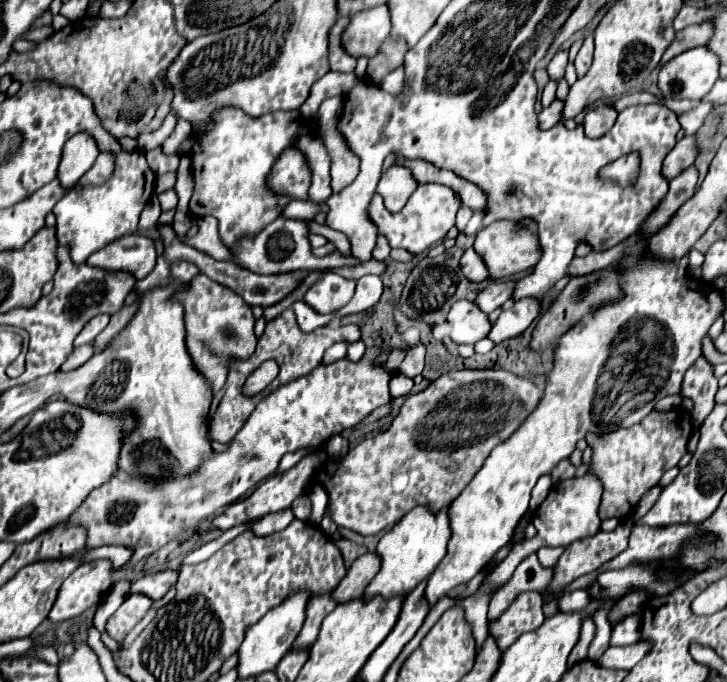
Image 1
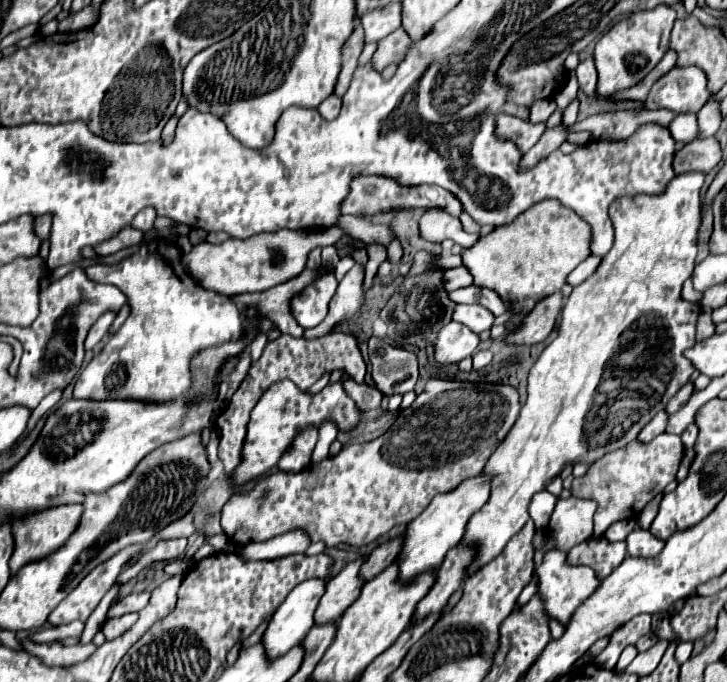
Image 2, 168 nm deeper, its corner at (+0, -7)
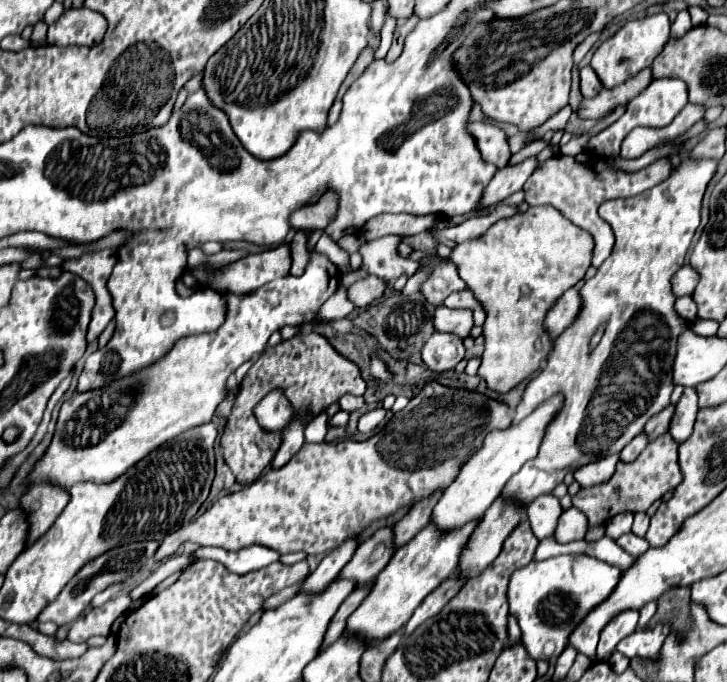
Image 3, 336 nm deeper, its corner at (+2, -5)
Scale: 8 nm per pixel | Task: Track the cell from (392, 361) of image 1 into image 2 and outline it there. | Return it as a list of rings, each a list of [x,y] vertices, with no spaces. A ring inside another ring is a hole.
[[[346,379],[344,381],[344,391],[350,395],[350,399],[354,399],[358,411],[362,411],[362,413],[380,407],[382,393],[376,387],[368,387],[366,383],[364,385],[358,385],[352,379]]]

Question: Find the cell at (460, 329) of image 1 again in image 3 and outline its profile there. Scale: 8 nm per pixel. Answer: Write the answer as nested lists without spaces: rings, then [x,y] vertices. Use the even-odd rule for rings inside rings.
[[[436,331],[422,347],[422,361],[432,371],[450,371],[464,359],[464,343],[452,333]]]

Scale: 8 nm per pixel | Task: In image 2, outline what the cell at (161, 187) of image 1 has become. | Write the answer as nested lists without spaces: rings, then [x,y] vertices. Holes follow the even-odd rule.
[[[145,208],[134,217],[130,225],[142,232],[146,232],[153,227],[156,217],[154,208]]]

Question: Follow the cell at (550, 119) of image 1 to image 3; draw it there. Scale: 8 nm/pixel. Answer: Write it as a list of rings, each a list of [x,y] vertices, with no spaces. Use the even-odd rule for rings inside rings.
[[[478,121],[478,123],[470,123],[468,131],[472,133],[472,137],[476,137],[476,143],[484,161],[492,161],[496,167],[508,165],[512,153],[510,153],[508,135],[504,129],[486,121]]]

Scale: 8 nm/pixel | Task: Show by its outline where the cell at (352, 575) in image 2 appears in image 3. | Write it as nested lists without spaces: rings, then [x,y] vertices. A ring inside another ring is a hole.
[[[382,527],[356,549],[356,553],[344,565],[338,577],[356,581],[356,587],[366,585],[374,581],[374,577],[386,567],[392,553],[392,529]]]

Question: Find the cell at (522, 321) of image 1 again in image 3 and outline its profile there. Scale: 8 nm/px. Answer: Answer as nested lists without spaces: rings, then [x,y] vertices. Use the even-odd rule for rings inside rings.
[[[568,289],[560,299],[552,305],[552,309],[544,317],[546,331],[556,339],[578,315],[580,311],[580,295],[578,289]]]

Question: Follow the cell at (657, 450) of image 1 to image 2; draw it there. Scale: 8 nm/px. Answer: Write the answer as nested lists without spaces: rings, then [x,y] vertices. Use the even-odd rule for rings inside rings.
[[[662,433],[646,445],[632,441],[626,447],[606,453],[602,459],[592,463],[584,477],[572,481],[572,495],[598,503],[598,509],[594,513],[594,535],[602,537],[612,523],[636,517],[644,509],[644,505],[656,495],[660,473],[662,473],[662,491],[668,483],[676,479],[682,457],[684,457],[684,445],[680,437]]]

